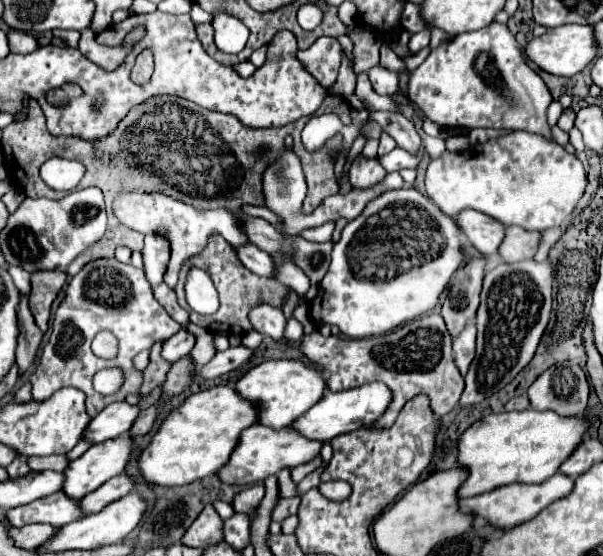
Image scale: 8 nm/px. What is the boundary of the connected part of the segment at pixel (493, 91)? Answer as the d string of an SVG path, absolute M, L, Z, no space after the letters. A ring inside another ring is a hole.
M492 22L482 30L458 34L448 44L432 50L410 74L408 92L424 116L442 128L524 130L550 138L546 108L552 102L552 96L544 80L524 60L524 54L506 24ZM480 54L490 56L490 64L496 72L494 80L484 80L476 70Z

